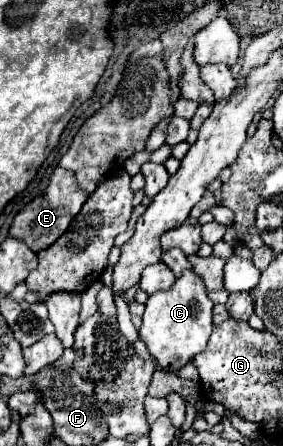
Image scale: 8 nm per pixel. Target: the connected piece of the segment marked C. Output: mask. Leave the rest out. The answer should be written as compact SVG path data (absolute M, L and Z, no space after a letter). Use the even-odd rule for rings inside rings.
M186 269L186 273L182 273L168 291L158 291L148 297L140 339L146 343L150 355L162 369L180 371L196 353L206 349L212 333L212 307L214 303L208 299L202 277L198 279L192 269Z

